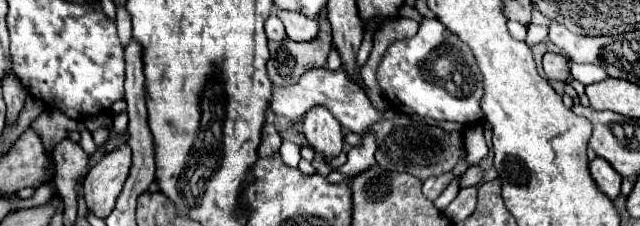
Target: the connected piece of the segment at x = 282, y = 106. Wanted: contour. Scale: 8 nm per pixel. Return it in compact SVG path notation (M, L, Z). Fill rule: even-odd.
M327 68L311 70L311 72L305 72L301 76L301 80L293 86L273 88L273 98L271 98L269 110L279 116L287 116L289 120L301 120L305 116L305 112L315 106L325 106L341 122L341 126L345 130L351 130L357 134L363 134L365 130L369 130L371 124L375 124L375 120L379 120L379 116L383 116L383 112L379 112L371 106L367 94L355 82L351 82L347 78L343 68L339 68L337 72L331 72Z

